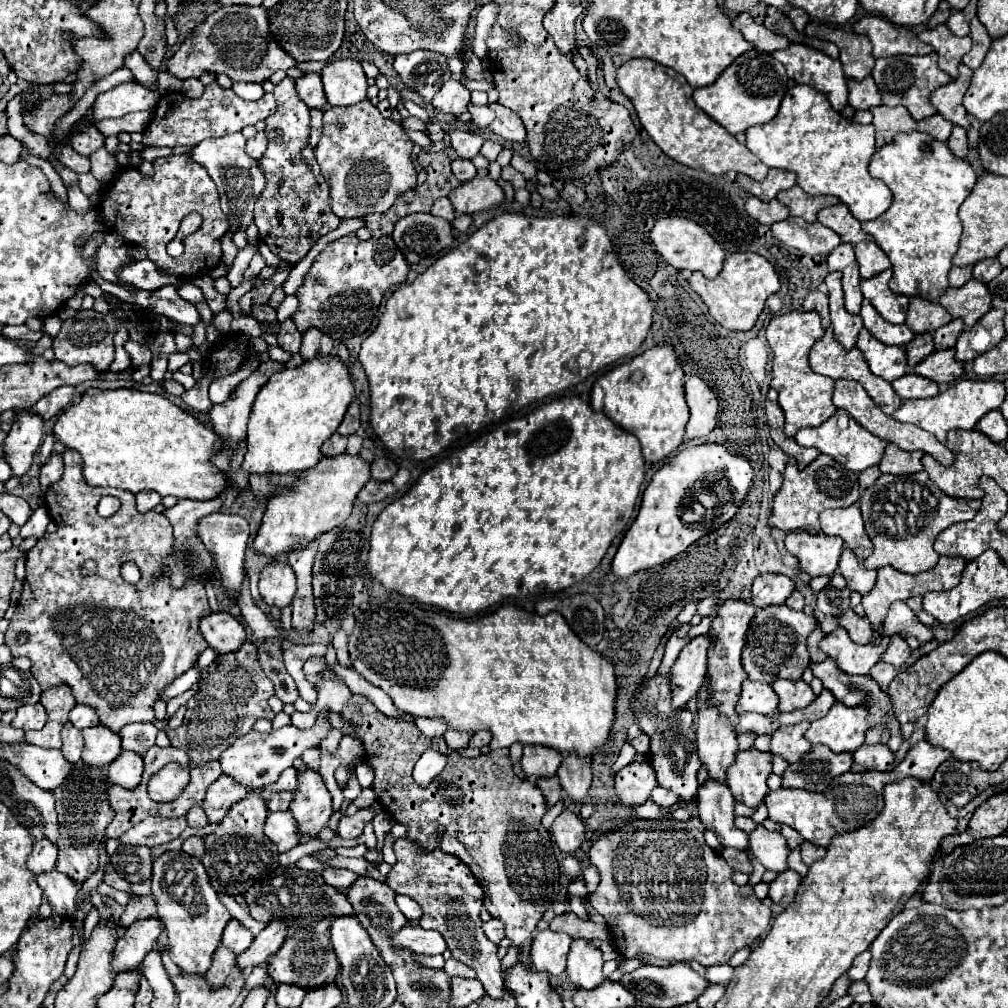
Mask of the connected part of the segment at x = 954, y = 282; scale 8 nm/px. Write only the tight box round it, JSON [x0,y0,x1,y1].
[949,266,973,288]

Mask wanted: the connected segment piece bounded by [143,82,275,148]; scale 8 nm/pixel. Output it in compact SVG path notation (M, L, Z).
M211 82L205 86L205 92L197 100L185 98L181 92L171 92L161 96L159 106L155 108L153 120L149 122L145 130L145 144L149 146L193 146L199 144L205 138L217 138L231 132L241 132L249 124L257 124L259 120L265 120L267 116L275 114L275 98L273 94L265 92L263 98L255 102L247 102L239 98L233 90L219 88L217 82Z

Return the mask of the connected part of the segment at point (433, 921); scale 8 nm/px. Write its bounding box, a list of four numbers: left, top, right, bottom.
[387,838,503,998]

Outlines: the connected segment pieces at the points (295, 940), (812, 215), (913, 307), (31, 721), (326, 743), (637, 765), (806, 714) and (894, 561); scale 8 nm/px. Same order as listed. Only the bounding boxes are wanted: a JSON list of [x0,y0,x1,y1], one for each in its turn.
[[267,930,339,990],[777,186,839,222],[905,298,951,334],[11,702,47,730],[321,730,341,754],[615,758,657,808],[779,690,835,724],[859,472,977,574]]

